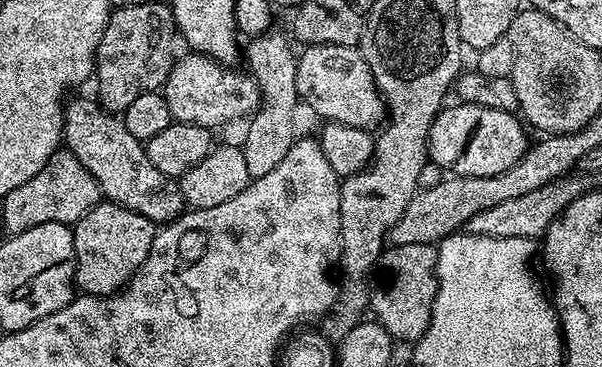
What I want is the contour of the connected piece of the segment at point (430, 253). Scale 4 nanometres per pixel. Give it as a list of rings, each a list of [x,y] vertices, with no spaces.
[[[433,244],[393,245],[383,251],[372,273],[369,311],[395,341],[417,342],[428,330],[438,289],[438,249]]]

